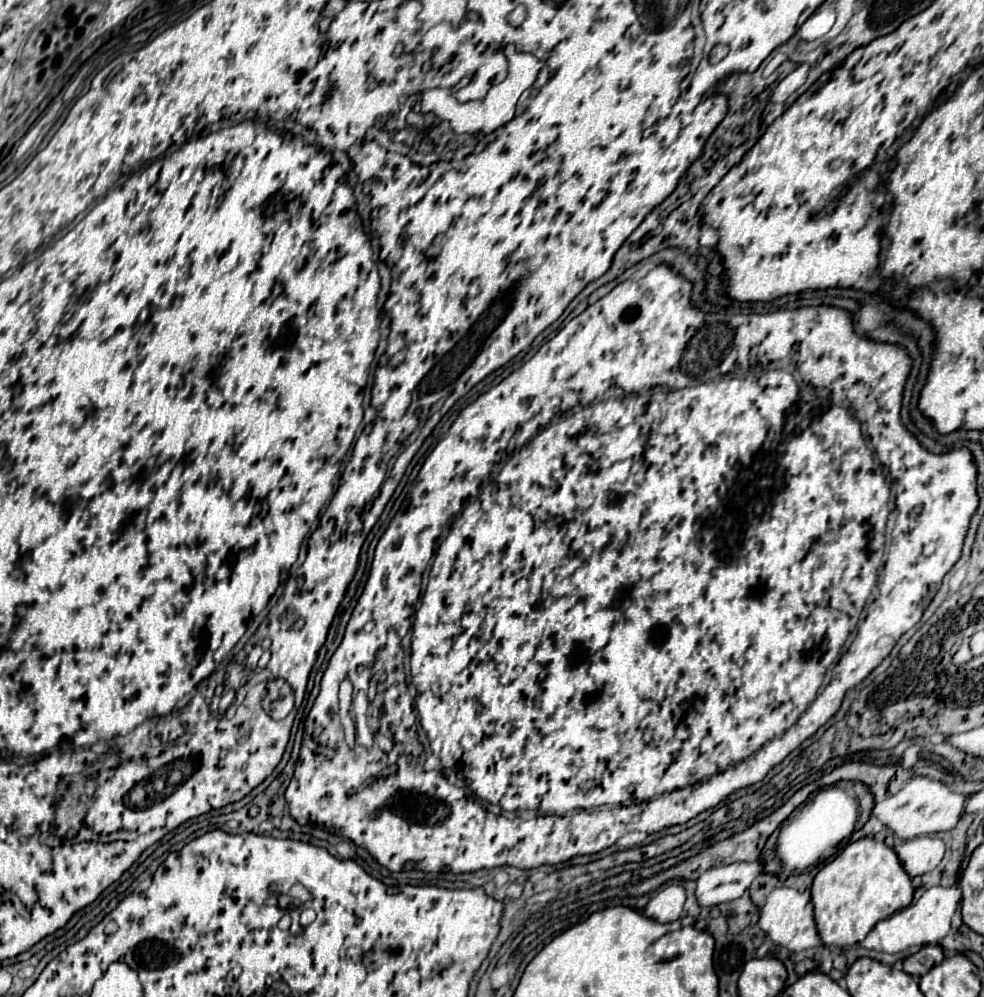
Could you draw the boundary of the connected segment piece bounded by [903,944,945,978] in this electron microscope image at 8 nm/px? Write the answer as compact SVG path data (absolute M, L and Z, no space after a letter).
M923 946L917 954L913 954L913 956L909 956L909 958L905 958L903 960L903 972L907 972L907 974L911 974L911 976L915 976L915 978L919 978L919 976L923 976L923 974L927 974L935 964L939 964L939 962L943 962L943 948L941 946Z

